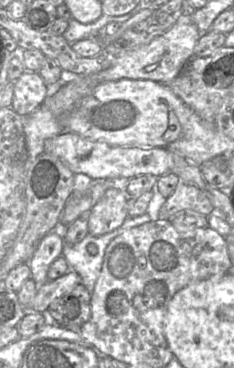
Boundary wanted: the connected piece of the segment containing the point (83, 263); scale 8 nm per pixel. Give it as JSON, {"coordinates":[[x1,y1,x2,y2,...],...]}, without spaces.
{"coordinates":[[148,213,136,217,128,217,117,229,104,235,88,234,83,240,75,244,65,242,62,256,70,268,77,272,83,284,92,294,94,285,100,276,105,250,109,243,125,230,150,222]]}

